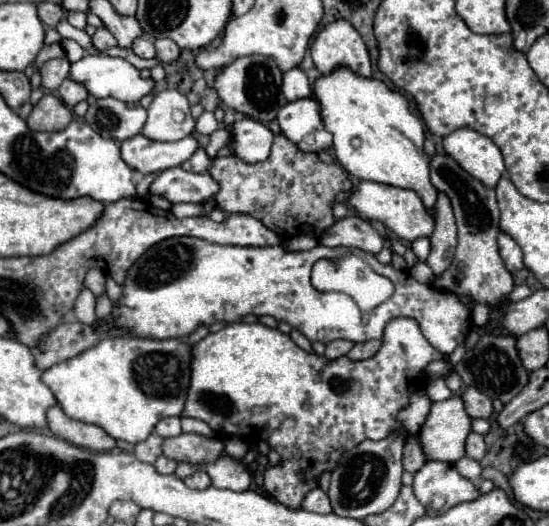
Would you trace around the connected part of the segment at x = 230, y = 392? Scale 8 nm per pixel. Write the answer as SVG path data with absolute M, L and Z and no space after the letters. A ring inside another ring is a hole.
M393 318L385 326L379 352L373 358L357 362L347 356L329 360L325 356L317 356L315 352L305 352L291 340L289 334L259 322L229 324L195 344L193 350L195 358L191 360L191 386L183 416L207 422L215 434L237 434L247 442L269 442L269 446L279 452L281 462L265 470L263 486L283 506L293 510L301 508L305 494L317 488L319 476L323 472L333 472L345 452L353 450L363 440L383 440L401 428L397 416L399 406L405 406L411 396L407 368L413 358L425 358L425 364L419 368L427 366L427 362L443 358L443 354L423 338L417 322L411 318Z

